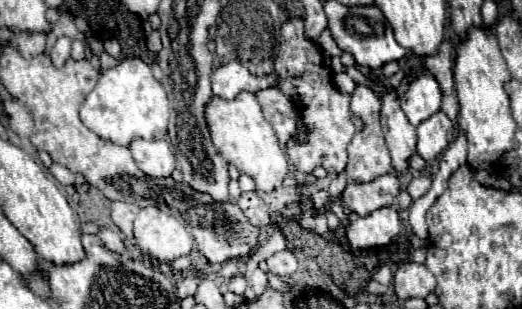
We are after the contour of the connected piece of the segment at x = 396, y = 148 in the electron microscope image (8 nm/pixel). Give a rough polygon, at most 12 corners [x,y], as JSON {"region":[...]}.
{"region":[[396,88],[382,100],[382,130],[396,172],[416,148],[416,128],[400,108]]}

